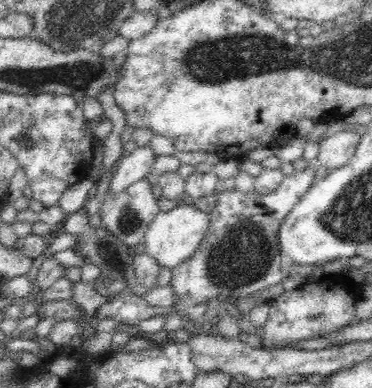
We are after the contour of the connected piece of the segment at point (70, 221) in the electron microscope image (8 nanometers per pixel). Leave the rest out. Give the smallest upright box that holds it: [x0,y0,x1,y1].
[62,188,138,288]

